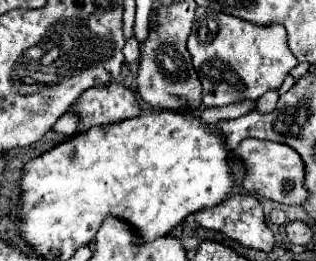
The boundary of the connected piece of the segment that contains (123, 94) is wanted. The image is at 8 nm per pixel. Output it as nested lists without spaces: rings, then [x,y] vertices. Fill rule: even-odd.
[[[111,82],[83,92],[83,96],[71,104],[69,112],[79,118],[77,132],[83,132],[93,126],[107,128],[127,118],[135,118],[139,116],[141,108],[133,90],[119,82]]]

